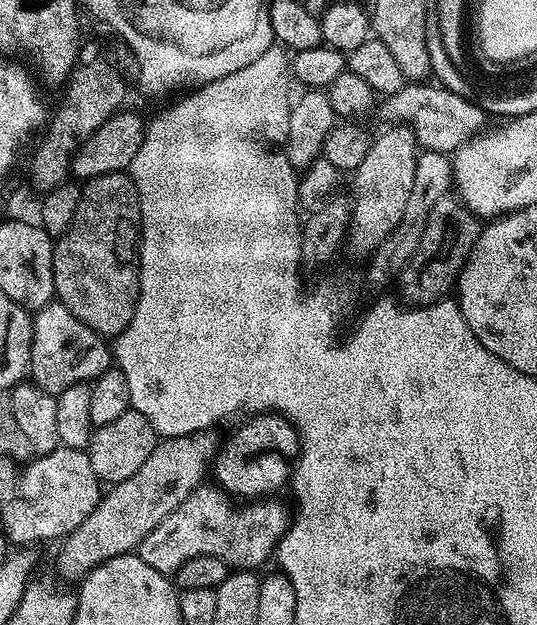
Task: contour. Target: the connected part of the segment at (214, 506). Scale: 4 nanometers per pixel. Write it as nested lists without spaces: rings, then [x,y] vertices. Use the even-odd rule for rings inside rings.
[[[202,483],[197,486],[175,511],[171,511],[141,540],[135,552],[155,571],[166,575],[175,575],[187,559],[195,555],[215,555],[241,571],[253,571],[265,560],[274,556],[277,544],[288,532],[291,515],[280,505],[277,499],[253,499],[250,505],[236,505],[234,498],[225,489],[216,484]]]

